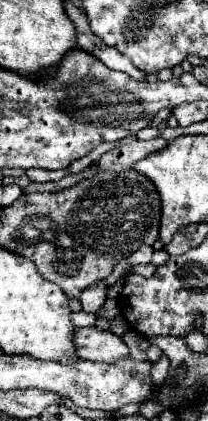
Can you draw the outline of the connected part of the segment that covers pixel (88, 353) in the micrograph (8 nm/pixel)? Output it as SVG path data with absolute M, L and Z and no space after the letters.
M77 327L75 329L77 355L87 361L101 363L117 363L119 359L129 357L129 347L125 341L109 331L101 331L97 327Z

